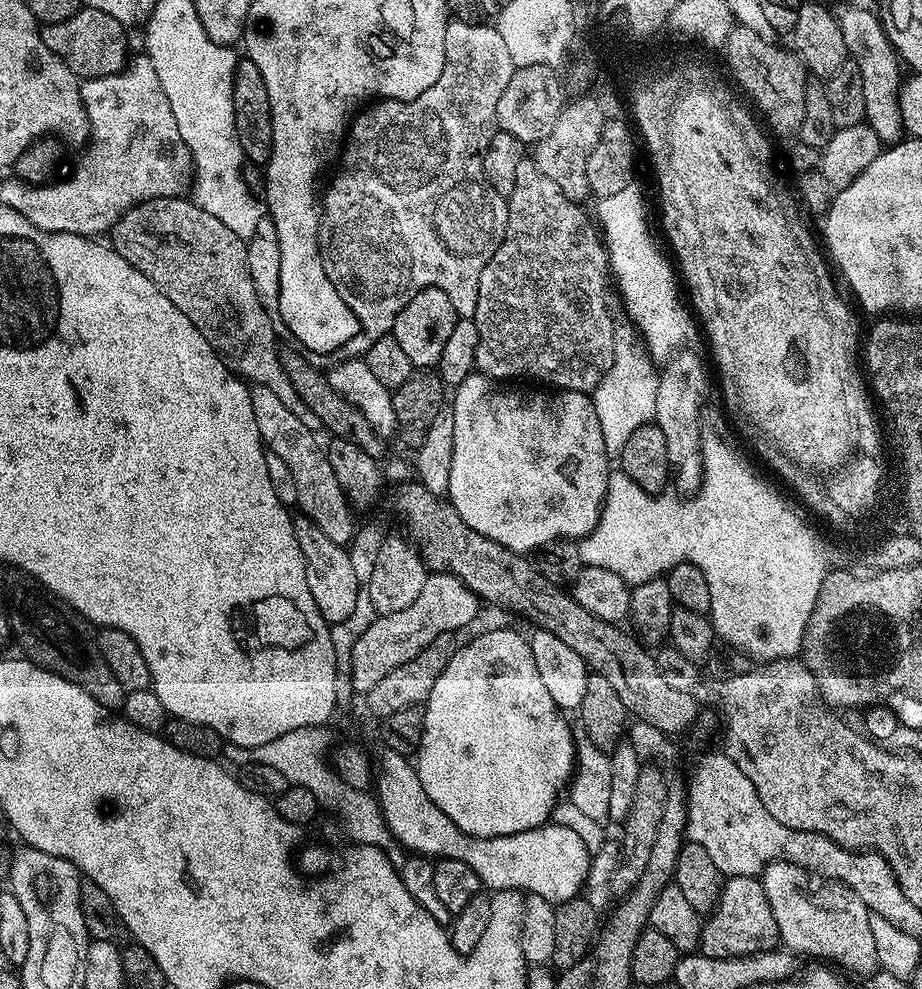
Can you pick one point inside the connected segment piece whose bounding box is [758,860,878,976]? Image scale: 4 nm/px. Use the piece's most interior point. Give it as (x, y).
(827, 919)

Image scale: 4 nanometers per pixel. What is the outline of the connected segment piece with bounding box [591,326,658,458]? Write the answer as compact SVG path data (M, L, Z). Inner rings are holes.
M617 327L614 362L595 392L591 393L594 410L598 410L598 422L602 422L602 438L606 442L609 457L619 457L622 446L630 442L634 430L653 423L657 383L657 369L652 369L652 360L640 345L639 338L628 328Z

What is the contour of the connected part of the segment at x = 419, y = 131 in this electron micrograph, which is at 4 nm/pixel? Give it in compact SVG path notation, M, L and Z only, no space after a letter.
M449 19L446 26L446 58L442 66L442 74L438 82L430 86L430 90L418 94L418 98L413 100L380 100L365 107L353 119L346 143L342 148L342 155L338 160L340 169L337 170L336 177L333 178L332 185L328 188L328 193L323 193L320 213L320 257L324 264L332 258L342 276L358 274L358 280L364 290L372 290L372 288L376 290L380 282L384 286L390 284L390 290L400 292L400 294L402 292L418 294L427 288L437 288L452 299L454 310L460 318L472 318L476 315L480 275L486 262L494 258L498 246L502 246L502 238L506 234L506 222L508 221L508 201L502 194L498 194L498 190L494 190L494 186L490 186L484 173L484 155L490 144L490 138L498 131L496 123L498 98L502 98L502 90L506 90L506 82L510 82L517 67L510 58L510 50L506 50L506 41L502 39L502 34L498 34L498 30L491 23L480 23Z

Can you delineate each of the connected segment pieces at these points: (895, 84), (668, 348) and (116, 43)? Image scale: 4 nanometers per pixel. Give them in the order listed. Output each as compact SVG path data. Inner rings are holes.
M848 4L844 9L839 9L838 19L842 38L846 38L846 50L851 63L858 66L862 78L864 119L885 145L898 144L905 135L900 109L902 61L896 54L896 47L890 42L888 30L881 24L879 15L873 9L871 12L870 9L859 8L856 4Z
M630 183L626 190L618 190L618 194L599 197L597 204L600 205L594 211L594 216L608 250L608 267L614 277L615 287L616 284L620 287L620 296L624 299L624 308L628 311L629 318L636 323L649 354L656 360L667 362L685 347L689 309L686 304L684 309L684 304L680 301L680 292L676 289L678 276L669 253L664 253L659 242L652 237L648 204L644 201L644 192L638 184Z
M85 6L74 14L74 18L66 18L66 22L57 24L46 24L42 28L48 49L81 78L109 76L126 67L130 60L130 51L128 52L128 40L124 33L125 26L109 13Z

